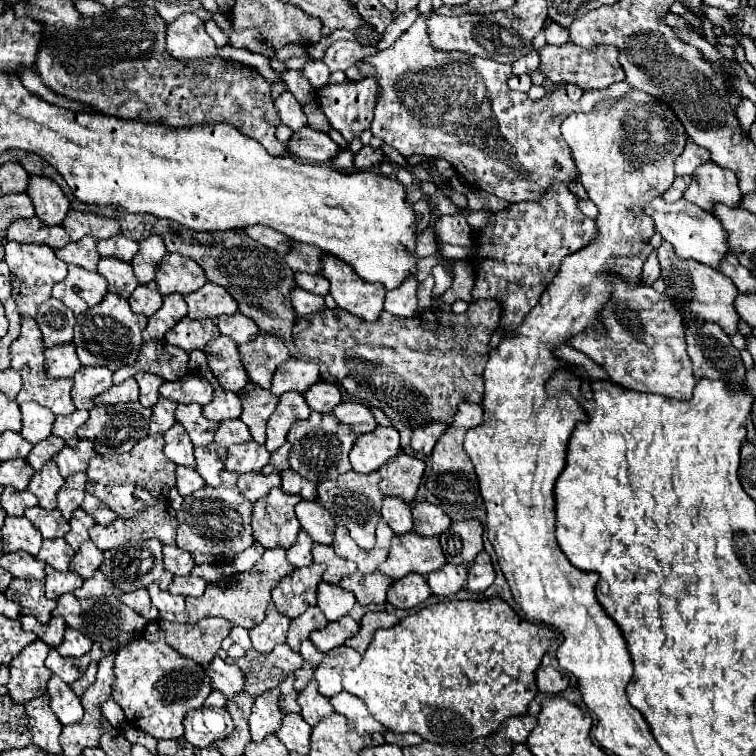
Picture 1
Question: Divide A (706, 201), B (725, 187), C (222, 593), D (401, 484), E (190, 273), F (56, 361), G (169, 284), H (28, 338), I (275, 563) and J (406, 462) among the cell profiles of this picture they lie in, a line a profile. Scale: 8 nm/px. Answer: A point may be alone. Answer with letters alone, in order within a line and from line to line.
A B
C I
D J
E G
F
H

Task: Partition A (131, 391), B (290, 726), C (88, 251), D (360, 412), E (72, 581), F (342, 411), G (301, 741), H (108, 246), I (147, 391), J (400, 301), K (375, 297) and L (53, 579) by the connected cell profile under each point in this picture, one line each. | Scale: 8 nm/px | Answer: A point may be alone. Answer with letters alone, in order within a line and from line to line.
A
B G
C
D F
E L
H
I
J
K

